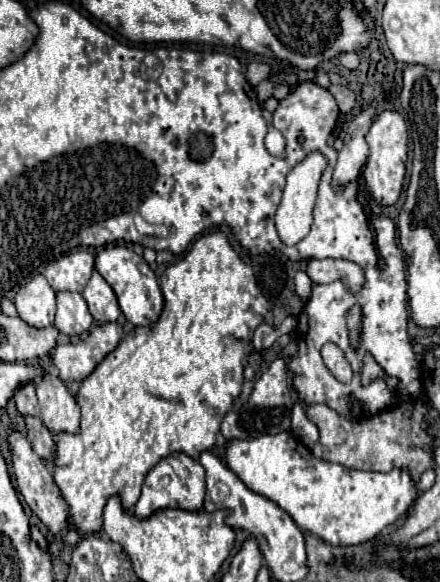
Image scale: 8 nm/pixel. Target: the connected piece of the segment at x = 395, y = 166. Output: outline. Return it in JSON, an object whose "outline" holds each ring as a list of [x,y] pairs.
{"outline":[[[382,111],[374,119],[374,123],[366,135],[366,141],[370,145],[370,157],[368,157],[368,163],[366,163],[362,175],[364,175],[364,183],[370,191],[370,195],[376,197],[376,201],[382,205],[396,203],[402,193],[402,185],[404,185],[404,177],[406,177],[406,159],[408,159],[406,133],[408,133],[408,125],[406,125],[404,115],[400,115],[398,111]]]}

